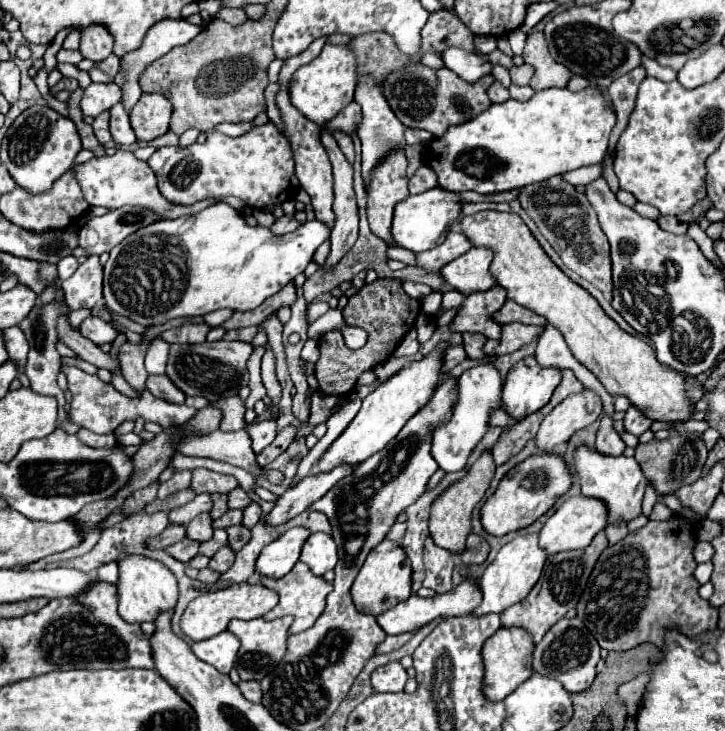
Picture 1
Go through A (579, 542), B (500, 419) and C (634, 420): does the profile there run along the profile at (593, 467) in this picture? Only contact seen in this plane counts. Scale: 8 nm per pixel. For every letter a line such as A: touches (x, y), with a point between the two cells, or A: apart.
A: touches (600, 501)
B: apart
C: apart

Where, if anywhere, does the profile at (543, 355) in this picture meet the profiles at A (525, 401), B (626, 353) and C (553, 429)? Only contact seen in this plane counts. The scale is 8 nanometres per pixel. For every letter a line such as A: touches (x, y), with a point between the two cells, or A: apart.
A: touches (543, 365)
B: touches (578, 359)
C: touches (599, 396)

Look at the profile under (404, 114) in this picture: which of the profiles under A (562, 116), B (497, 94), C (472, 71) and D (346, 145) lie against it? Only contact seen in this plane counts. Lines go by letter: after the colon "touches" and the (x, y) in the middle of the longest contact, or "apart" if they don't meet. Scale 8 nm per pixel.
A: touches (463, 121)
B: touches (488, 94)
C: touches (462, 78)
D: apart

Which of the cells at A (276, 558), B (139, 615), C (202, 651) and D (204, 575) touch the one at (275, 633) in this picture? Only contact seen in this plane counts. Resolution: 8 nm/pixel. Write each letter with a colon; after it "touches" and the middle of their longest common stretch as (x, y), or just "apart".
A: apart
B: apart
C: touches (239, 642)
D: apart

